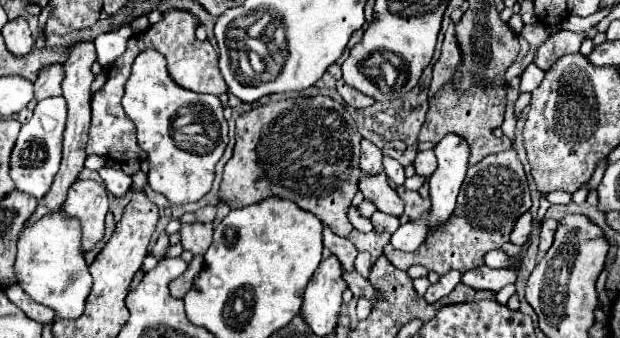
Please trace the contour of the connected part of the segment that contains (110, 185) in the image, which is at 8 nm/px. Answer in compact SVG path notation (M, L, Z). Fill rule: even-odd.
M101 168L99 170L99 176L103 178L103 184L105 188L117 196L117 198L123 198L129 188L131 188L131 178L123 172L123 170L115 170L115 168Z

